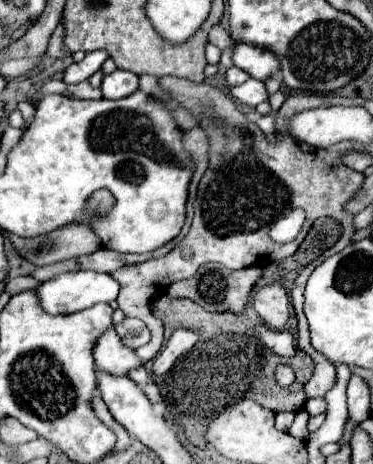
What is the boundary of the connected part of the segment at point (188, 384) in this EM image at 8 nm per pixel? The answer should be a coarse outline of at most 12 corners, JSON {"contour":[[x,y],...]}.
{"contour":[[160,296],[152,312],[200,336],[158,384],[190,444],[238,400],[300,410],[314,362],[254,336],[256,312],[206,312]]}

